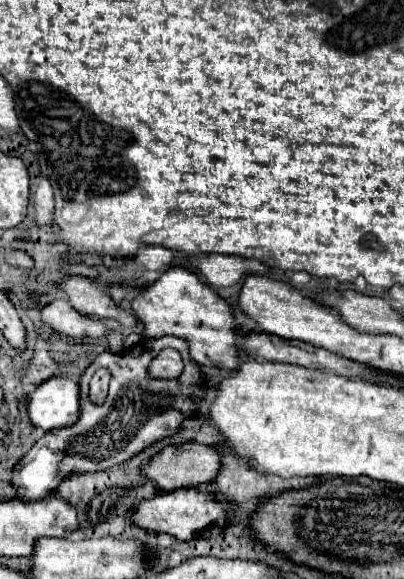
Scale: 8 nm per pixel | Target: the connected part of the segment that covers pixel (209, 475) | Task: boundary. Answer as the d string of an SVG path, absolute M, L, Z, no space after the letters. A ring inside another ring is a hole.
M182 443L170 445L164 451L156 453L144 467L142 475L150 479L162 493L182 489L182 487L196 487L200 483L210 483L220 469L220 457L214 447L200 445L200 443Z

